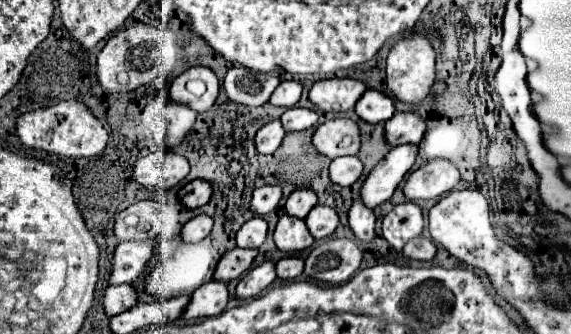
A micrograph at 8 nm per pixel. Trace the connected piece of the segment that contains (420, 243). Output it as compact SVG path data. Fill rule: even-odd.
M418 235L418 237L410 239L410 241L404 245L402 253L404 253L408 259L432 261L434 255L436 255L436 245L434 245L430 239L426 239L424 235Z

